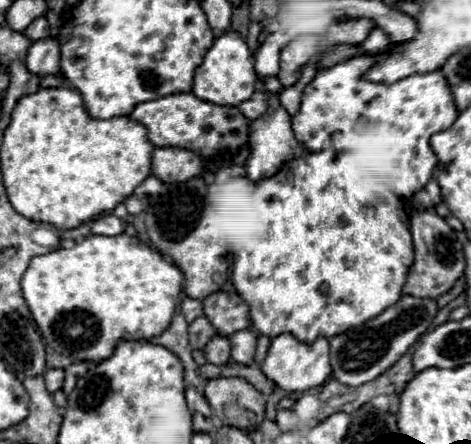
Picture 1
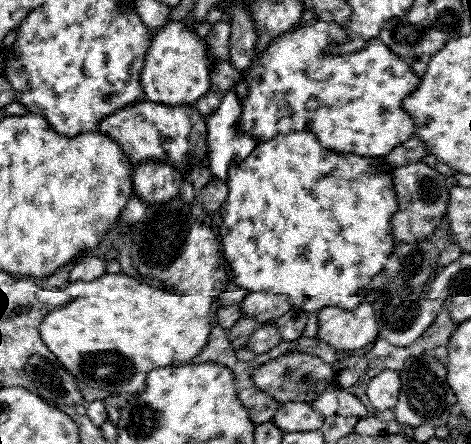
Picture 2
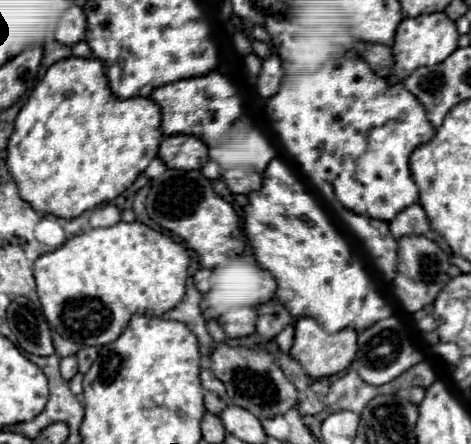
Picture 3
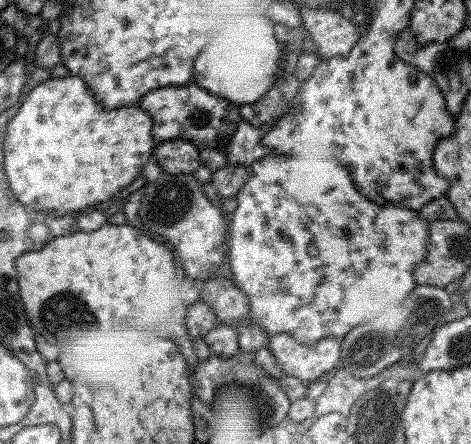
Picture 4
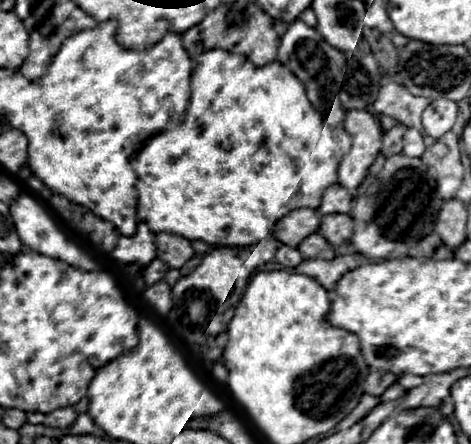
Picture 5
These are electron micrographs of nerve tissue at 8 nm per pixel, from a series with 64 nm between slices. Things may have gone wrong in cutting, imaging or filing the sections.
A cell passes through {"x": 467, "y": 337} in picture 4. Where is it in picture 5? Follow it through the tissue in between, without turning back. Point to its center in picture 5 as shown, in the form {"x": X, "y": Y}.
{"x": 345, "y": 22}

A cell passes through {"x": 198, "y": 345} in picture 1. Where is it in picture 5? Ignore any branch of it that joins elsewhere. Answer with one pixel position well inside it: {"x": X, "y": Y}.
{"x": 316, "y": 246}

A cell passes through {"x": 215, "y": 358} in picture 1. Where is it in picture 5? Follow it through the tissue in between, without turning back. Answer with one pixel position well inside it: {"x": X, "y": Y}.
{"x": 337, "y": 227}

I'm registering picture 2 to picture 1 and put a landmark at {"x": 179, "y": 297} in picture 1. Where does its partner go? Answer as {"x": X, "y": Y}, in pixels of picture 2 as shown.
{"x": 212, "y": 316}

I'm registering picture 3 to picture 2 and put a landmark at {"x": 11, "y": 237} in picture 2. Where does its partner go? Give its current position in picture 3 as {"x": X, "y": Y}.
{"x": 38, "y": 183}

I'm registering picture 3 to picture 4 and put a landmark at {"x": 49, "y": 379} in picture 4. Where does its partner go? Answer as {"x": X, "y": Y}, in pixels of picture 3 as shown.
{"x": 63, "y": 374}

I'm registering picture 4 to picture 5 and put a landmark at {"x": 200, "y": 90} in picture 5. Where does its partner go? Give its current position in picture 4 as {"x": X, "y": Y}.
{"x": 393, "y": 215}

